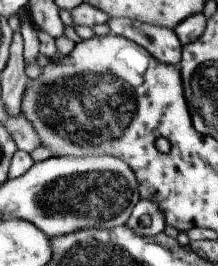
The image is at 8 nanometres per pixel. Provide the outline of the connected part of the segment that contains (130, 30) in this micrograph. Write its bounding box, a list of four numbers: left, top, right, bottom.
[106,17,182,67]

